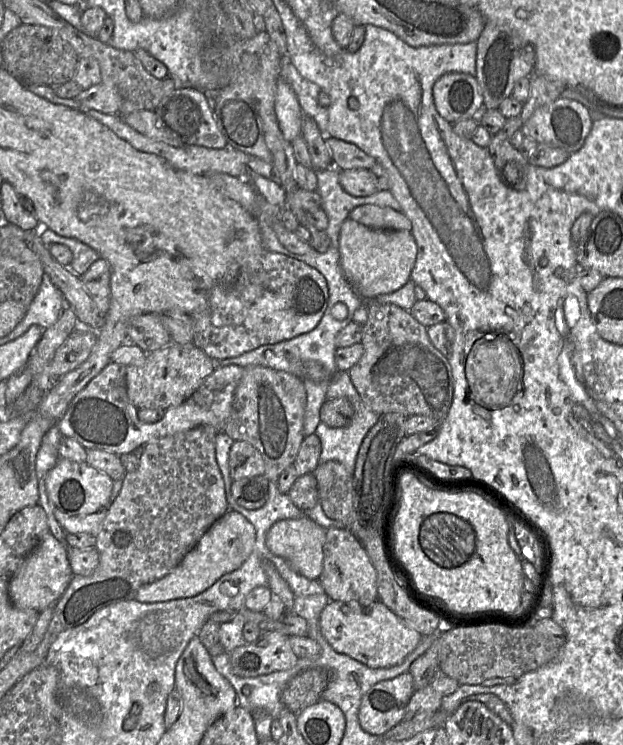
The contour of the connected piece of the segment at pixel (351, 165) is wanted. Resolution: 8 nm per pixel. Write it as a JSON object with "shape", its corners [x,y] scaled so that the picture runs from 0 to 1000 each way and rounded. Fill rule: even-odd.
{"shape":[[[523,183],[523,195],[533,209],[533,220],[544,228],[594,227],[604,238],[605,256],[624,254],[624,235],[605,215],[570,193]]]}

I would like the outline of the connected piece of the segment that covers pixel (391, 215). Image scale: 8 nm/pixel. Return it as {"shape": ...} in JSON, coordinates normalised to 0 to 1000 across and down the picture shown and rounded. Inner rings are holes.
{"shape":[[[576,275],[562,285],[560,293],[602,307],[655,310],[661,307],[658,294],[645,283],[623,277]]]}

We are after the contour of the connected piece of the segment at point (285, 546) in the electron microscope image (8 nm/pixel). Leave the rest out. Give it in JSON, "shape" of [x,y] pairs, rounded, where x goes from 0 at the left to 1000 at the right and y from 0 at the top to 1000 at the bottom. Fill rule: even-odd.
{"shape":[[[488,691],[477,697],[456,697],[440,702],[427,718],[427,732],[440,745],[457,750],[477,769],[507,779],[514,776],[518,765],[522,719],[523,710]]]}

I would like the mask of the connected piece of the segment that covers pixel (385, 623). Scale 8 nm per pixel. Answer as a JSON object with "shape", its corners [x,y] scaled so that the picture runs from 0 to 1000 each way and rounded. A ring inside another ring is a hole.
{"shape":[[[531,805],[515,821],[512,838],[520,856],[536,872],[594,897],[621,897],[644,890],[679,855],[610,805],[596,811]]]}

